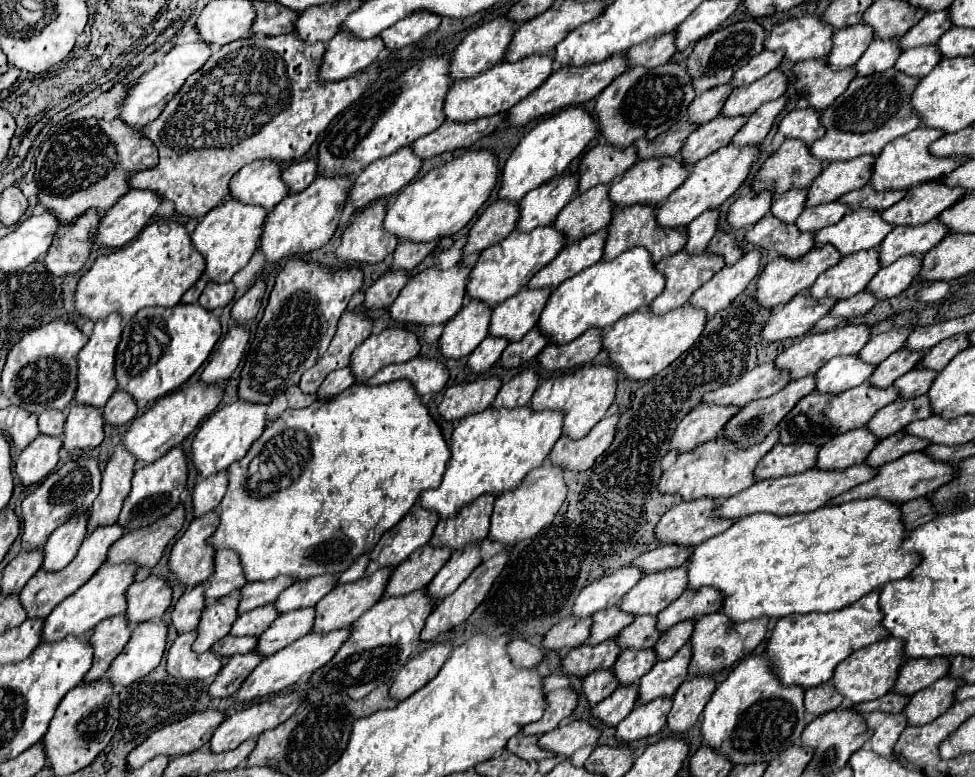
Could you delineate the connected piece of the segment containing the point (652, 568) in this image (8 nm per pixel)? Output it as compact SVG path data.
M662 544L662 546L642 554L640 558L636 558L634 566L640 566L644 570L644 574L660 572L666 568L678 568L678 566L684 566L692 558L692 552L694 552L692 546Z

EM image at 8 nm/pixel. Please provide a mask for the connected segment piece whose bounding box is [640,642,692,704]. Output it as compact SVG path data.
M686 642L672 658L658 660L648 674L640 678L640 702L646 704L660 696L672 696L688 676L692 644Z

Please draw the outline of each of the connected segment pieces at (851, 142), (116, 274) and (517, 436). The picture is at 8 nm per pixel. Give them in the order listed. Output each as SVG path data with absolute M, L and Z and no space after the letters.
M890 68L890 72L854 78L848 90L822 112L820 122L824 124L826 134L810 146L812 156L836 162L848 160L848 156L856 158L862 154L878 154L894 138L918 128L920 114L912 108L912 92L918 82L920 78L908 76L896 68Z
M156 220L148 224L138 238L124 248L100 256L82 276L76 290L76 308L84 318L98 322L112 312L132 318L146 306L176 306L182 294L204 274L204 256L192 246L190 232L174 220Z
M530 404L506 410L488 406L484 412L464 416L452 434L452 458L444 472L442 484L434 490L422 492L420 506L436 510L440 518L450 518L480 494L514 490L524 480L528 470L544 464L552 446L562 436L562 420L562 410L536 412Z

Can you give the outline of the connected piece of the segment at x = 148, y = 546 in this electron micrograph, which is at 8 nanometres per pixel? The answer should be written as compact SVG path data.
M178 504L154 524L124 534L112 546L106 562L138 562L140 568L152 568L164 556L168 542L182 530L184 518L184 504Z

